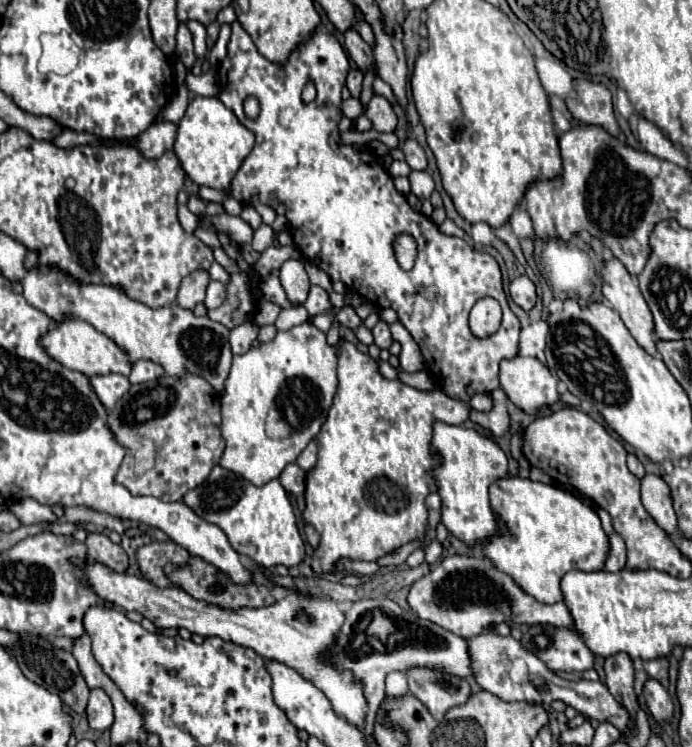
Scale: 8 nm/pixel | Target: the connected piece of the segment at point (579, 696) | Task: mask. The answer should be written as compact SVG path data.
M484 629L482 635L468 641L470 643L470 657L474 667L474 677L478 685L484 691L490 691L492 695L500 697L502 701L528 701L528 703L542 703L542 701L562 701L570 707L574 707L578 713L596 719L600 723L608 721L616 725L620 731L626 731L628 727L628 713L626 709L610 695L604 683L600 681L566 681L546 669L546 665L526 651L520 641L512 637L500 637L494 635L492 629Z

